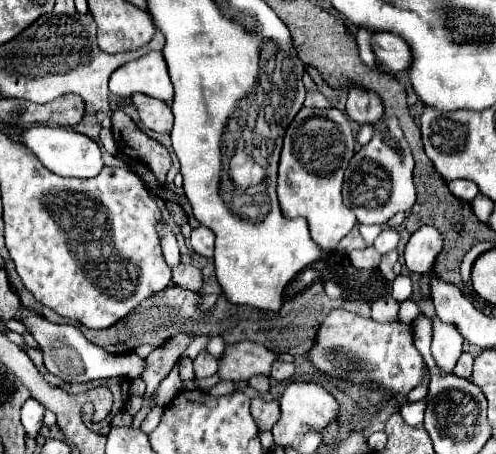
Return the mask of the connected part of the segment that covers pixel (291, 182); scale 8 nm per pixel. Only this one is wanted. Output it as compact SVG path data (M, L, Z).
M303 107L285 133L277 175L277 195L281 213L285 217L305 217L309 223L311 237L325 255L333 253L339 241L357 223L353 211L345 207L341 195L343 173L355 153L353 147L355 139L349 119L339 109Z

